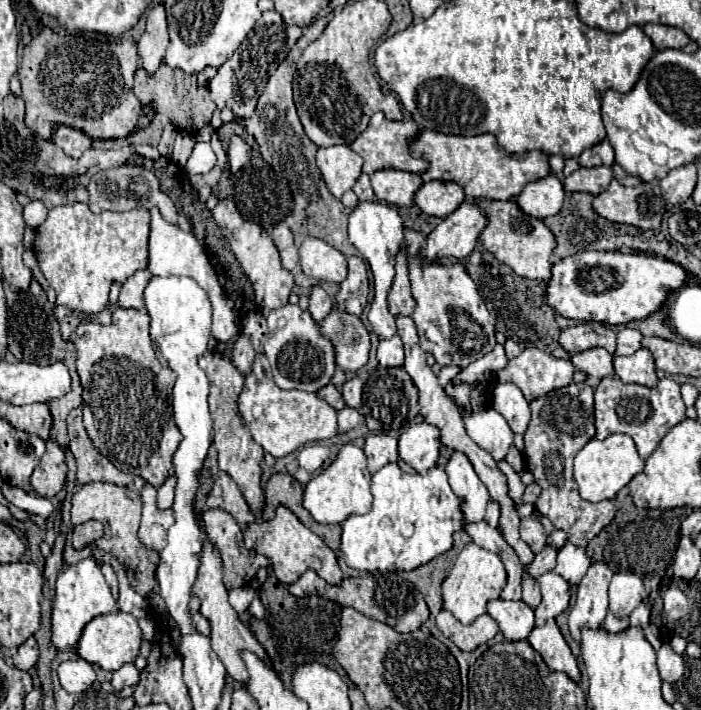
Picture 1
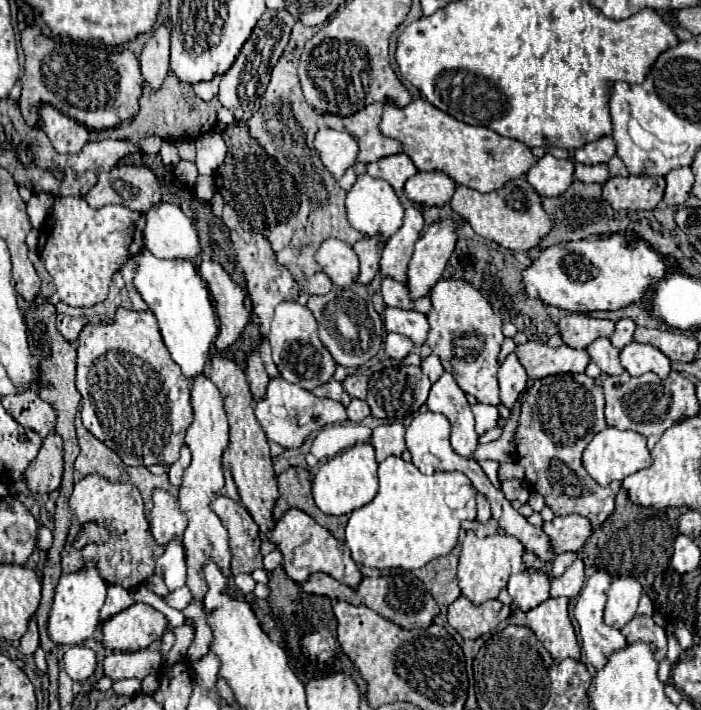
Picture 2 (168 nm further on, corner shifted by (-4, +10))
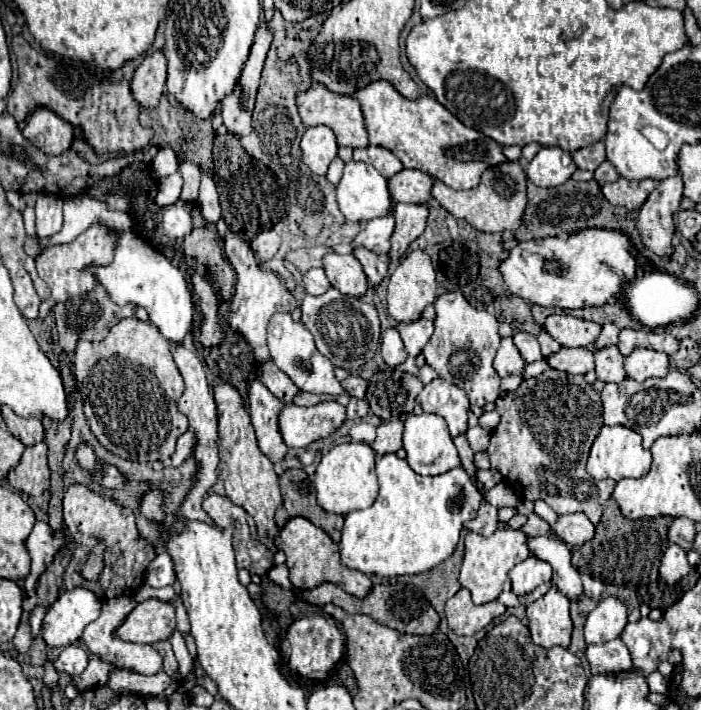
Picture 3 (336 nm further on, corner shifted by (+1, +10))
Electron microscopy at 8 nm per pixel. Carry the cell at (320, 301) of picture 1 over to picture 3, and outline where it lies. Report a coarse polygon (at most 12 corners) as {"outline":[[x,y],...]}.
{"outline":[[309,269],[303,287],[309,295],[323,295],[331,287],[323,269]]}

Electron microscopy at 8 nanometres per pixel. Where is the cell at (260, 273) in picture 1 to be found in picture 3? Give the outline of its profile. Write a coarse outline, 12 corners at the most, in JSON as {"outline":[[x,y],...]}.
{"outline":[[227,231],[223,251],[237,273],[229,327],[269,359],[273,313],[297,303],[263,271],[249,243]]}

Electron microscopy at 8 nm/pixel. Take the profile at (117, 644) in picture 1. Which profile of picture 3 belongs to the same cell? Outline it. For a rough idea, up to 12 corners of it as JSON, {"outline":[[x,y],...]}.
{"outline":[[139,603],[117,635],[131,643],[165,641],[175,631],[175,607]]}

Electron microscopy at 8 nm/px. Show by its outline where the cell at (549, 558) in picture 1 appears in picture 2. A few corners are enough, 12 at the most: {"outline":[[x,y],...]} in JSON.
{"outline":[[580,515],[554,517],[542,529],[554,555],[580,551],[592,535]]}

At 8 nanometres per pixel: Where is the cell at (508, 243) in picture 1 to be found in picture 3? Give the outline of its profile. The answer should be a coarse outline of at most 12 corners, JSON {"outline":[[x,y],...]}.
{"outline":[[517,161],[485,169],[477,189],[435,181],[431,195],[479,231],[513,231],[527,205]]}

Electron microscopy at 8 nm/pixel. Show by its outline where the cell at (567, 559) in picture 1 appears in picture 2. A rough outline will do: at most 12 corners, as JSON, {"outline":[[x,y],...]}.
{"outline":[[560,553],[550,573],[560,577],[580,555]]}

